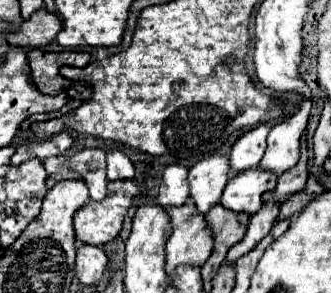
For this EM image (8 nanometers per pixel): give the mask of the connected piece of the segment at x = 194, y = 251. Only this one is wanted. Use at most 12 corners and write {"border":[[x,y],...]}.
{"border":[[189,199],[169,209],[165,271],[203,267],[213,249],[205,217]]}

